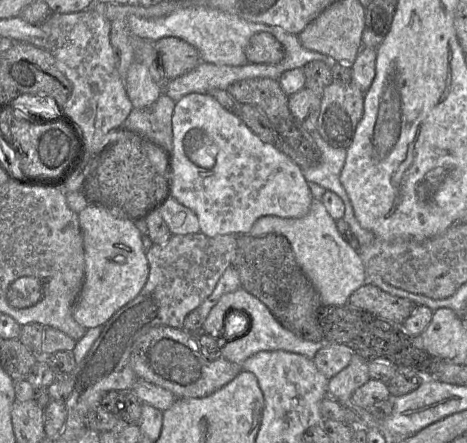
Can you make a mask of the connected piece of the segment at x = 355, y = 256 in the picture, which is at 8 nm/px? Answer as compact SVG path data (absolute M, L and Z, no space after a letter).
M313 198L309 212L301 218L260 217L249 232L254 237L268 234L279 234L288 239L298 264L318 291L324 305L345 306L349 296L367 282L358 252L343 240L336 221L321 200Z

